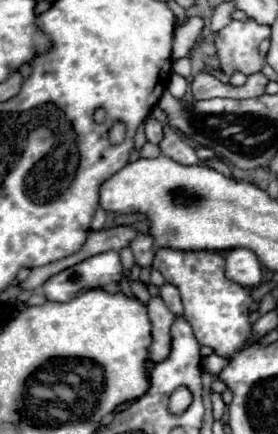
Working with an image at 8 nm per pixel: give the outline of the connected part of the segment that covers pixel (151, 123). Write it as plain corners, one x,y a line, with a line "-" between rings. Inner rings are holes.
152,114
146,118
146,138
148,138
148,142
152,142
152,144
160,144
160,140
164,138
162,124
160,124
156,118
152,118

